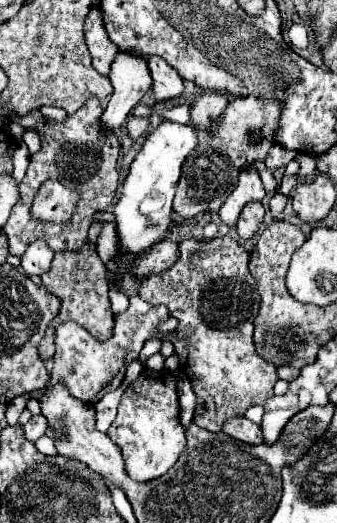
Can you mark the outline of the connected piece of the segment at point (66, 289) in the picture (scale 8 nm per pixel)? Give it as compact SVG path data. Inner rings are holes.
M94 222L90 226L90 236L88 236L88 248L84 246L82 250L76 252L58 252L54 256L52 268L42 274L42 282L44 286L60 298L60 312L54 318L54 322L48 325L46 330L46 338L40 342L40 356L46 360L54 354L54 332L52 328L66 322L66 320L76 320L80 326L84 326L92 336L96 336L98 340L106 340L112 334L114 328L114 314L110 308L110 298L108 298L108 282L106 282L106 268L102 264L102 260L96 254L96 240L100 234L100 226L104 226L104 222Z

